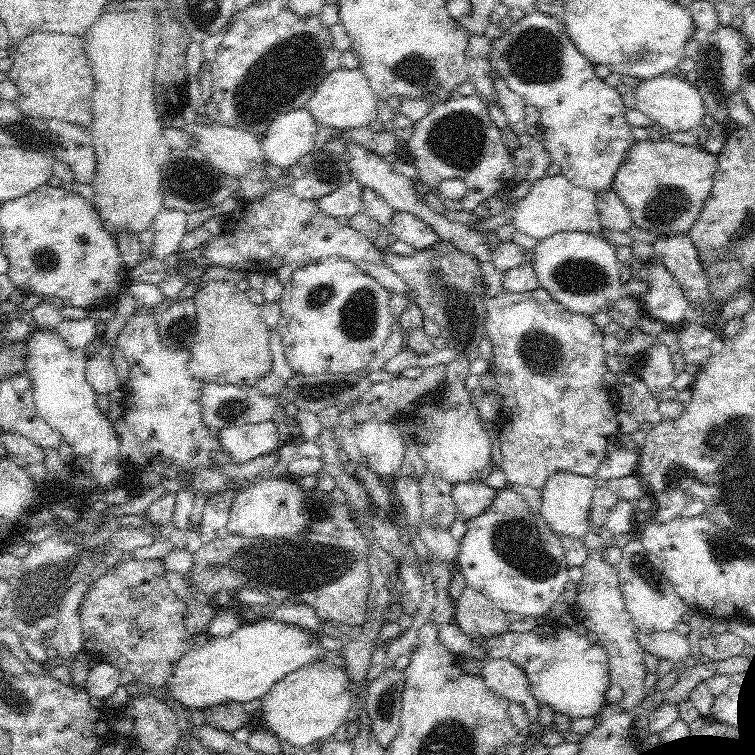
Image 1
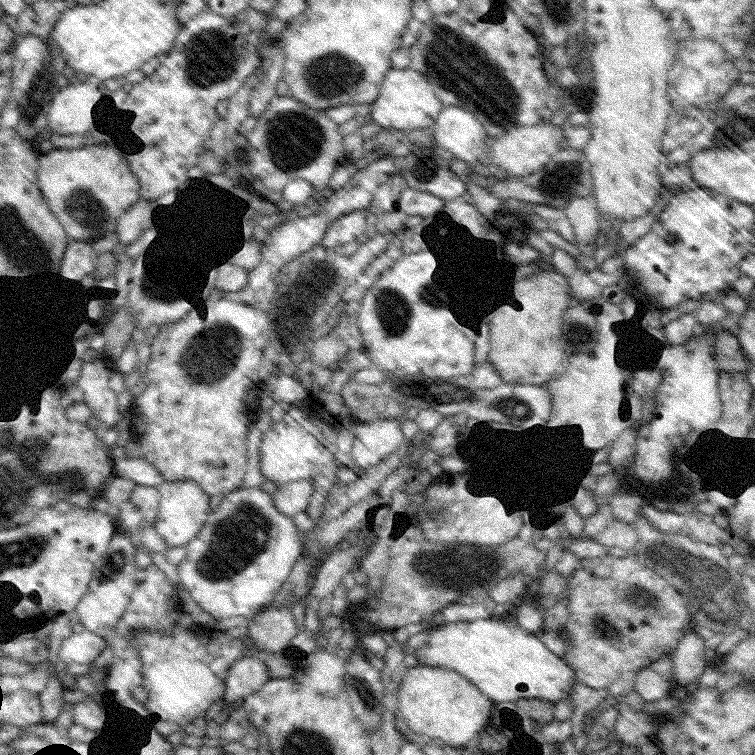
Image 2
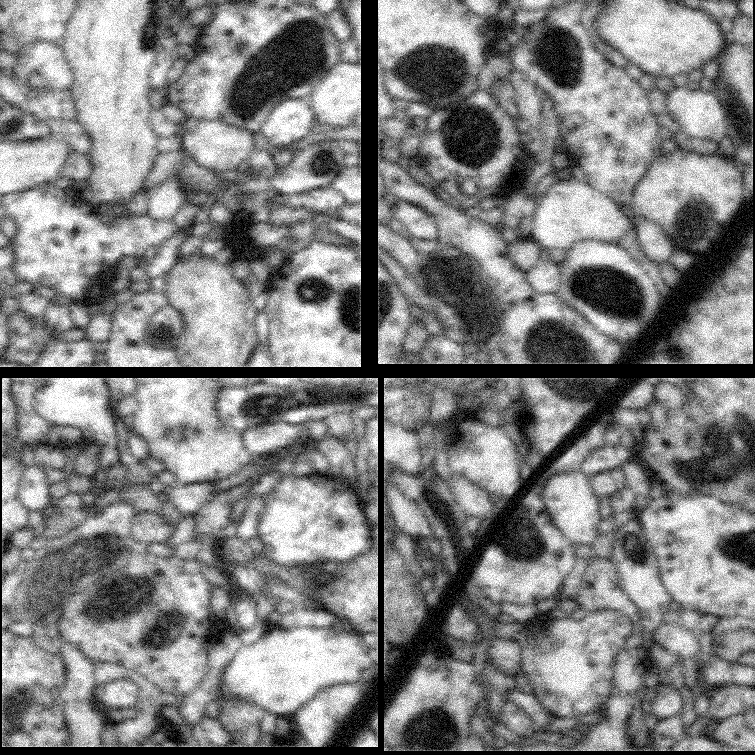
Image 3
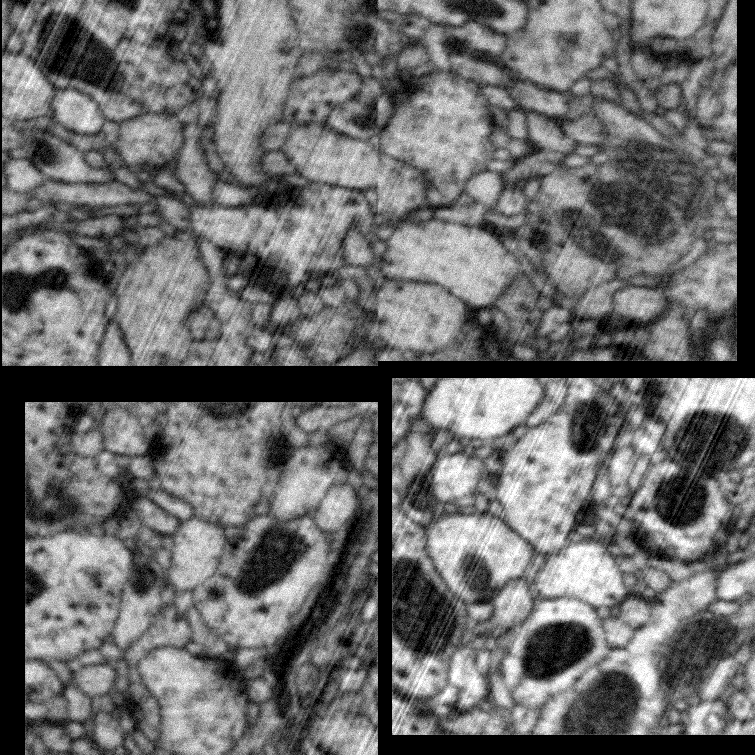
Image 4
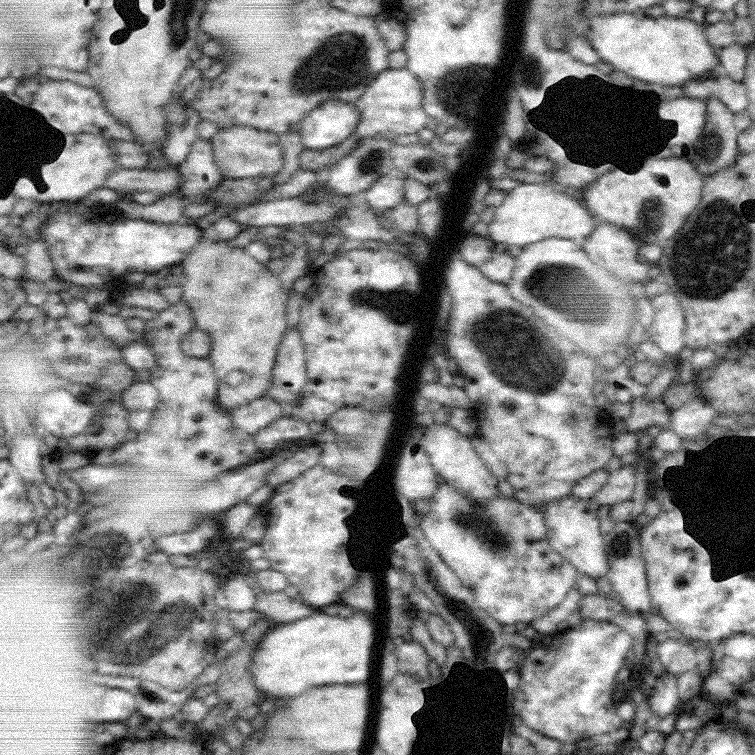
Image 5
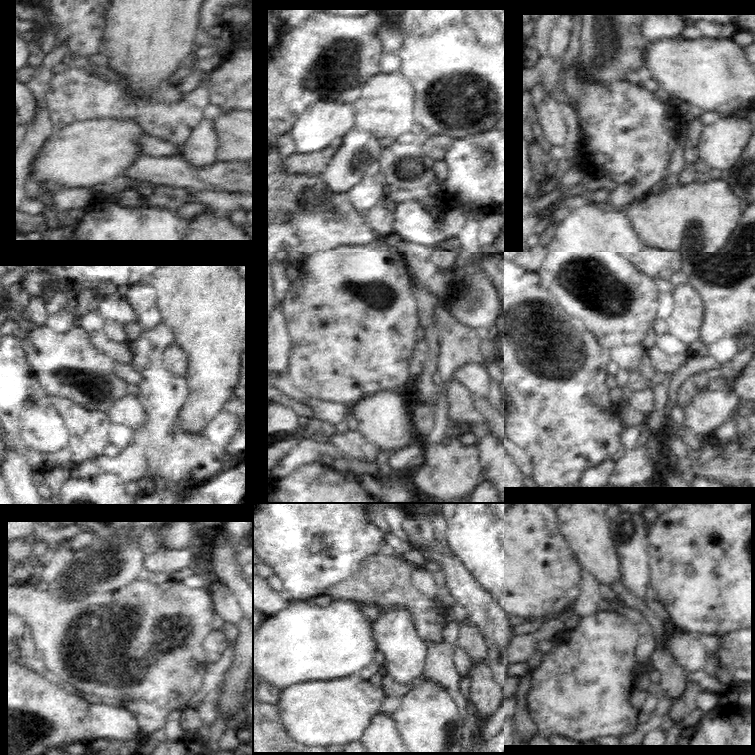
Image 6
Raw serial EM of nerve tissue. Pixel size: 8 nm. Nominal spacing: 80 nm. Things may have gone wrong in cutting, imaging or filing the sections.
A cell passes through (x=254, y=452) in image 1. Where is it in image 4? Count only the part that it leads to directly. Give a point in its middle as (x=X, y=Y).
(x=475, y=36)

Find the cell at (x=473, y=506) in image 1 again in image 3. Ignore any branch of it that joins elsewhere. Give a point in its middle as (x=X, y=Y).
(x=475, y=502)

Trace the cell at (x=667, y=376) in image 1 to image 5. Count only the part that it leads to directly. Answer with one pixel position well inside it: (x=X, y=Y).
(x=645, y=414)

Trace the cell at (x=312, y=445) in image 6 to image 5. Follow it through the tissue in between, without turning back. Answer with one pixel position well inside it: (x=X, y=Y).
(x=289, y=470)

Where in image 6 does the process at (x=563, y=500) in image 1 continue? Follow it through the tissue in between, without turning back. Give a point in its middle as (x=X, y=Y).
(x=582, y=522)

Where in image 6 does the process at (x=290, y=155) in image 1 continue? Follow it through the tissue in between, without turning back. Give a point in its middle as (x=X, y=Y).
(x=324, y=121)

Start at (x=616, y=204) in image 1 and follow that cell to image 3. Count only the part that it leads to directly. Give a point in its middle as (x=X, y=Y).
(x=656, y=245)

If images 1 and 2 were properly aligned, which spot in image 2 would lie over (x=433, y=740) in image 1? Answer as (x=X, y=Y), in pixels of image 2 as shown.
(x=321, y=740)

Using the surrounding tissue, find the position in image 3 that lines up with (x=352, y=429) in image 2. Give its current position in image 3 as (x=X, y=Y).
(x=423, y=436)

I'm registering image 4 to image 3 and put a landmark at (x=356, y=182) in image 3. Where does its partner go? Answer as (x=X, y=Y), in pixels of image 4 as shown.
(x=14, y=174)

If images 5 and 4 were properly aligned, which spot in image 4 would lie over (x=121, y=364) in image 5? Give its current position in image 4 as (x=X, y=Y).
(x=270, y=350)

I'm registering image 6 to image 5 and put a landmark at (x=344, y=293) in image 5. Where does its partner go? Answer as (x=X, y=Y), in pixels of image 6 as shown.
(x=327, y=285)

